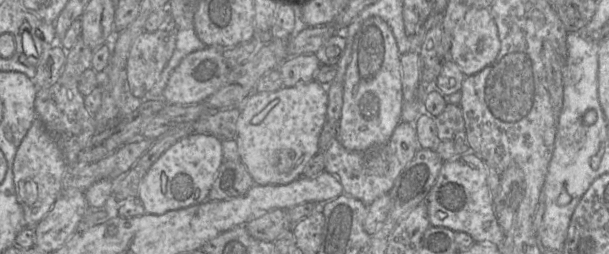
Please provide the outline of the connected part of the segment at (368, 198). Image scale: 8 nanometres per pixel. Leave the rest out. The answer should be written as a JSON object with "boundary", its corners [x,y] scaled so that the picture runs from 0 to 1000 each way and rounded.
{"boundary":[[[658,476],[634,567],[599,594],[571,591],[553,543],[547,547],[534,594],[534,673],[557,705],[565,764],[606,807],[640,752],[654,689],[680,622],[688,583],[680,488]]]}

